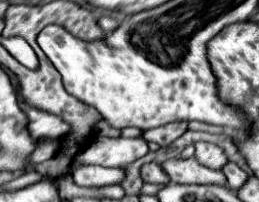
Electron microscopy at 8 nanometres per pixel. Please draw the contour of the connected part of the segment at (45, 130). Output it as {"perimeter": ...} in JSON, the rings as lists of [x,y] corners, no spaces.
{"perimeter":[[[18,98],[20,108],[28,114],[30,124],[28,124],[28,132],[32,138],[40,138],[40,136],[52,136],[52,138],[62,138],[70,132],[70,126],[62,120],[56,118],[52,114],[40,114],[40,110],[32,110],[32,106],[24,106],[22,98]]]}

